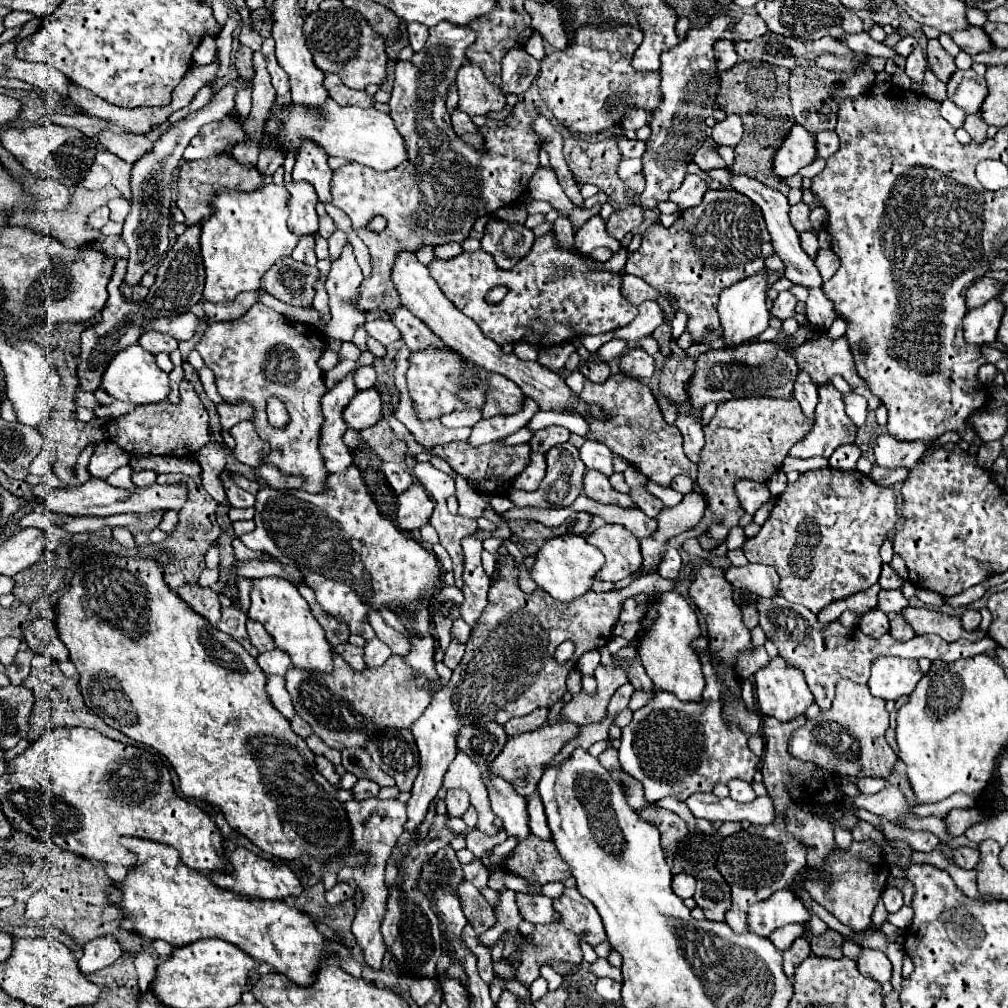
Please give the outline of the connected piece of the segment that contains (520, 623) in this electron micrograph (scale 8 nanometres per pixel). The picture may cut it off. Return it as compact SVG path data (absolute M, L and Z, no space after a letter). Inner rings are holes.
M499 557L499 579L495 581L495 585L489 589L489 603L483 609L477 627L471 631L471 637L467 641L467 651L465 657L461 659L461 663L453 669L451 679L445 683L445 687L441 691L437 691L431 699L431 705L425 709L425 713L421 715L421 719L417 719L413 723L413 737L415 743L419 747L419 761L421 761L421 769L419 775L415 779L413 791L411 791L411 799L407 803L407 823L405 829L409 833L413 833L419 823L425 819L425 813L431 805L431 801L435 799L437 791L441 789L441 779L447 771L447 767L451 765L451 761L457 755L457 733L461 727L469 725L469 723L477 723L477 721L497 721L499 725L505 725L509 719L513 717L523 717L539 707L551 707L555 705L567 691L567 677L569 673L577 667L577 661L583 653L605 647L611 641L611 631L619 619L623 601L631 595L644 593L647 596L653 593L663 593L671 591L675 586L674 580L662 578L658 573L650 573L642 575L634 580L627 587L617 589L617 591L607 591L607 593L595 593L589 591L589 595L581 597L579 601L573 603L561 603L561 601L553 601L553 597L549 597L549 593L535 589L533 593L525 593L521 591L519 583L519 569L517 565L513 565L513 557ZM563 641L575 641L577 649L573 659L569 661L569 667L555 663L553 653L555 647Z

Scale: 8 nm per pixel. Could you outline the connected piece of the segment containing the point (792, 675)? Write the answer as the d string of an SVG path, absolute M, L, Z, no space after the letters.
M781 657L771 659L771 663L755 673L755 695L757 695L757 707L763 715L775 717L779 721L791 721L793 717L803 715L813 703L813 695L805 683L805 677L801 671L789 667Z

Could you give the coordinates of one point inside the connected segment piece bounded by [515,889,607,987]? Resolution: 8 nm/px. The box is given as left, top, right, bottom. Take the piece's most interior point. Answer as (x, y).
(559, 942)

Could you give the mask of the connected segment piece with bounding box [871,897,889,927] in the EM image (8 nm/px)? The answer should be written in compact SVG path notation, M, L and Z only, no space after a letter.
M880 897L879 901L877 902L871 917L872 923L875 927L882 926L882 924L887 921L887 916L889 914L881 898L882 897Z

